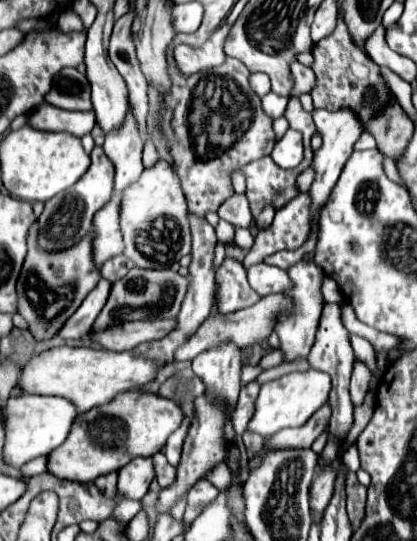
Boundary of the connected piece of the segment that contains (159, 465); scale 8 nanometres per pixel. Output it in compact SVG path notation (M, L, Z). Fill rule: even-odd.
M156 453L152 457L154 461L154 471L156 471L156 481L160 483L160 487L166 487L174 481L174 475L176 475L176 467L172 467L166 457L162 457L162 453Z

